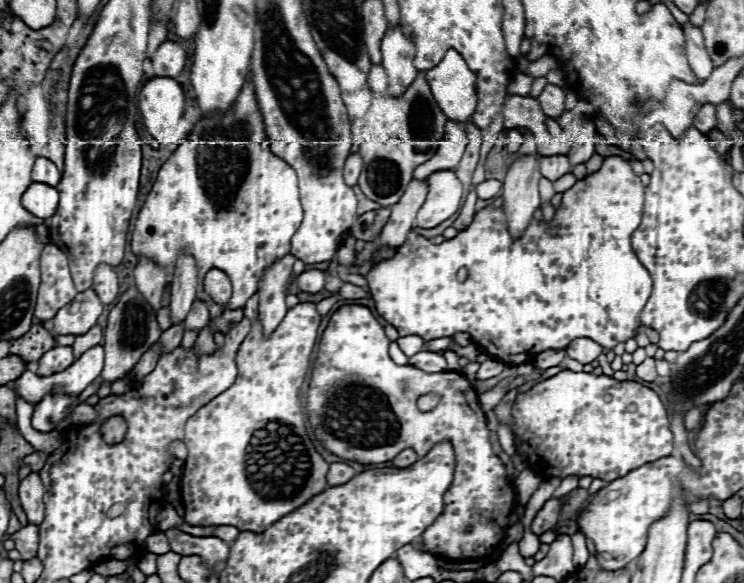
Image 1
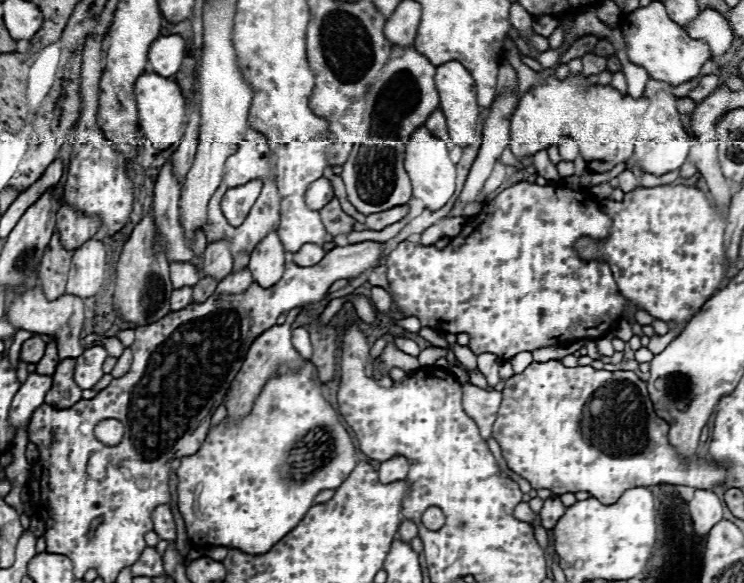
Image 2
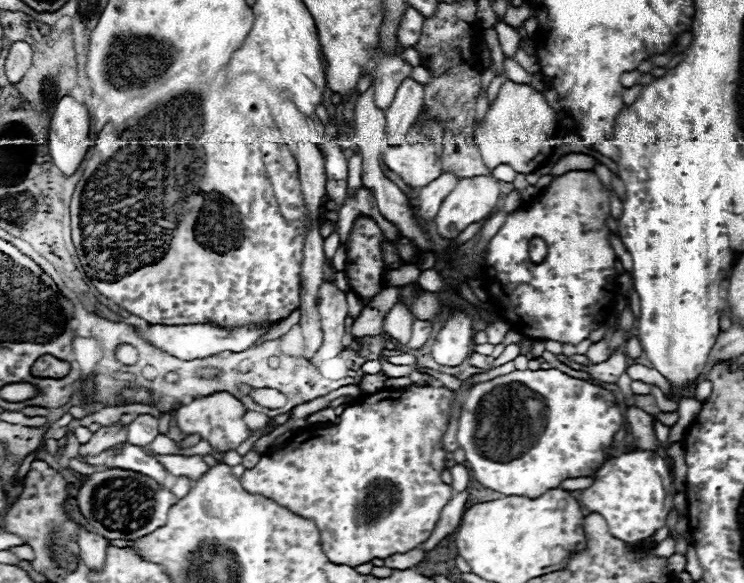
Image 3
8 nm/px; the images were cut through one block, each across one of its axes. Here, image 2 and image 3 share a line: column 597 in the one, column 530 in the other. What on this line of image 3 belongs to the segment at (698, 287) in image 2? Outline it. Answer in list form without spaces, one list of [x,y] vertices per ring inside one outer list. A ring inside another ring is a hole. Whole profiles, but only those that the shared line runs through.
[[[532,238],[530,240],[530,260],[532,262],[542,262],[548,254],[548,246],[542,238]]]

